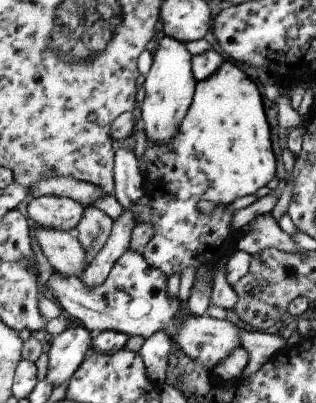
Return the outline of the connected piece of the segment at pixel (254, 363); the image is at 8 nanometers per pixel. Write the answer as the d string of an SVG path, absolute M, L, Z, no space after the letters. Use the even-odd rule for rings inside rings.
M238 329L240 346L247 351L249 359L244 369L243 378L247 378L263 367L279 348L284 346L283 339L275 334L268 334L261 331L247 331Z

